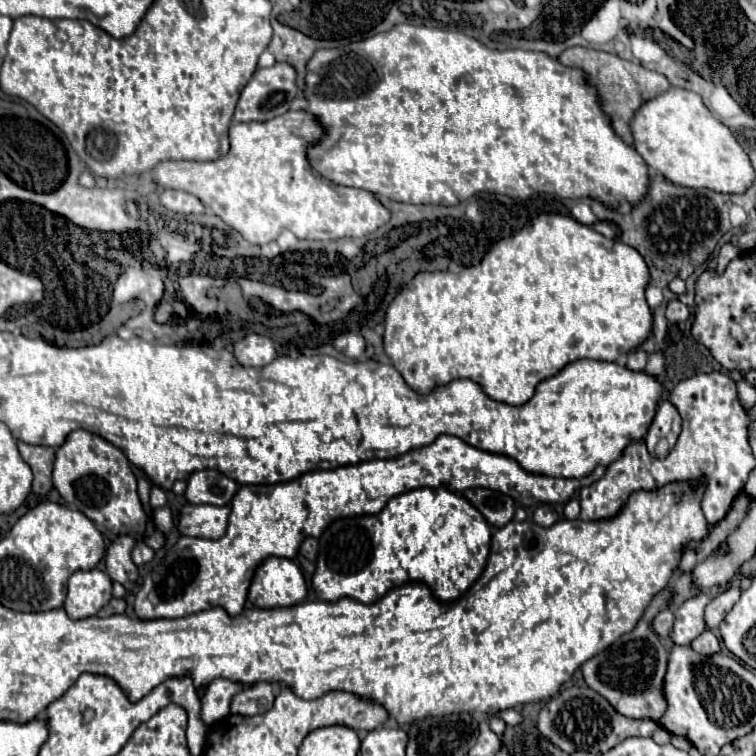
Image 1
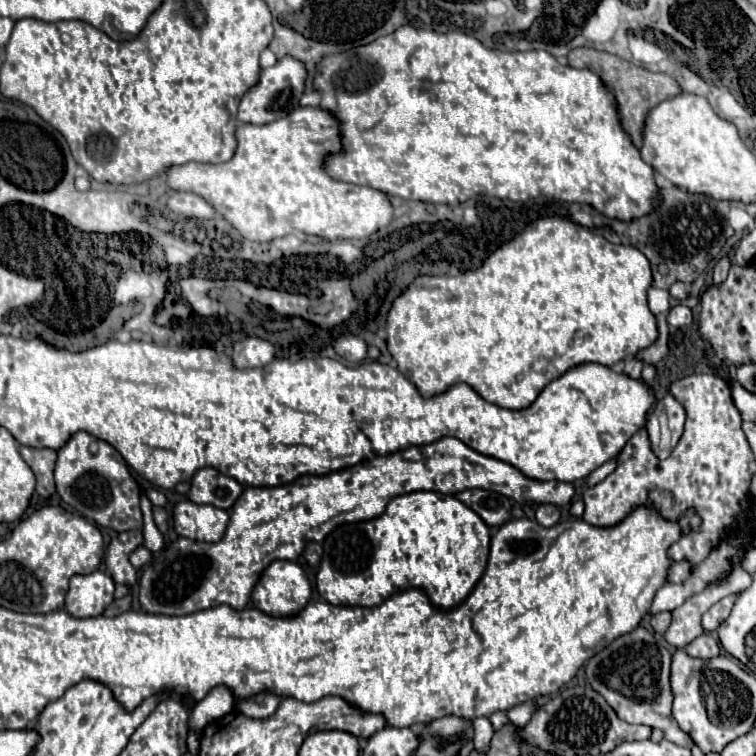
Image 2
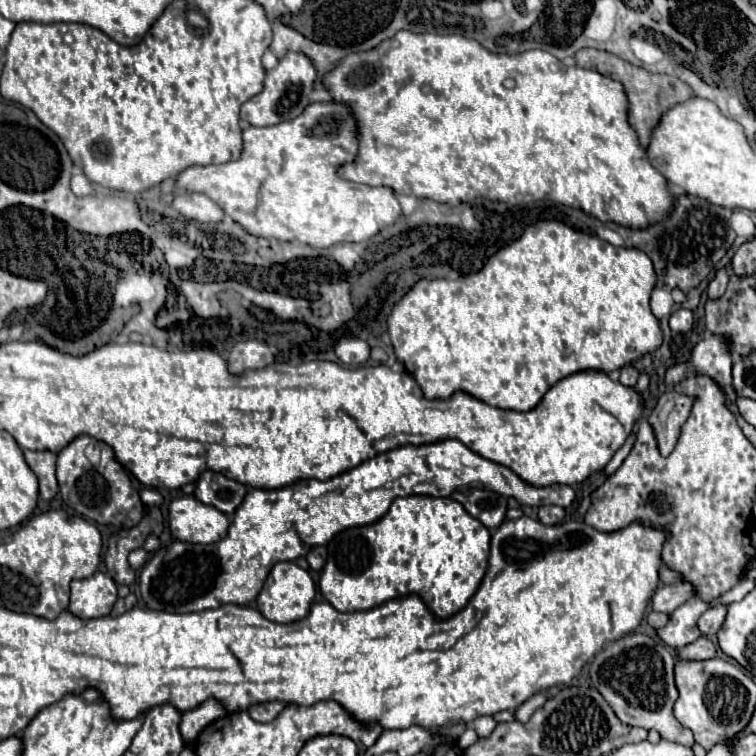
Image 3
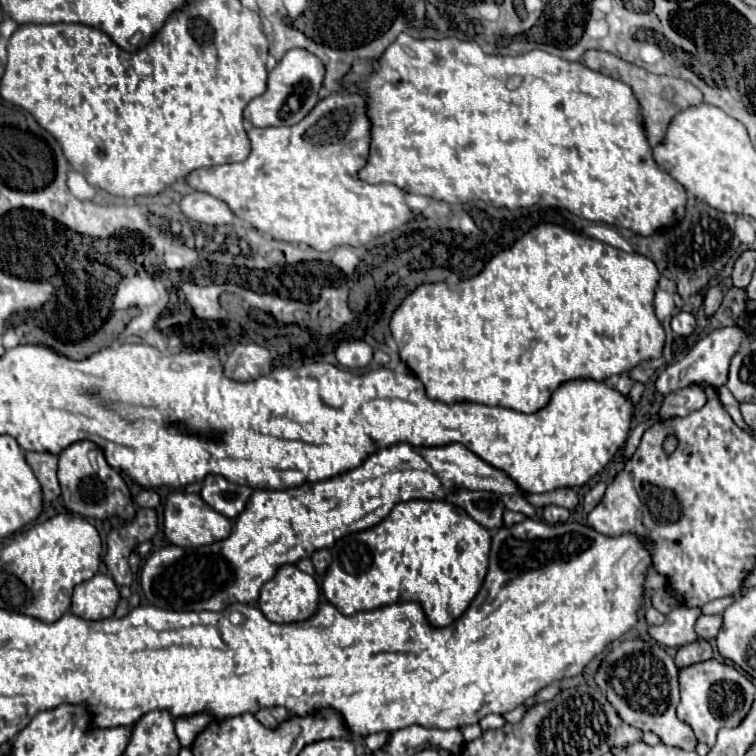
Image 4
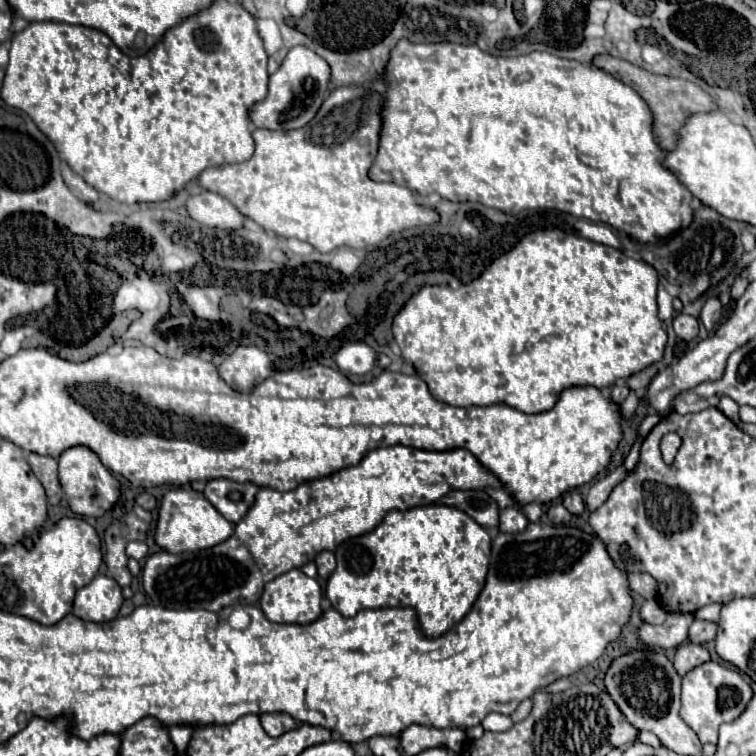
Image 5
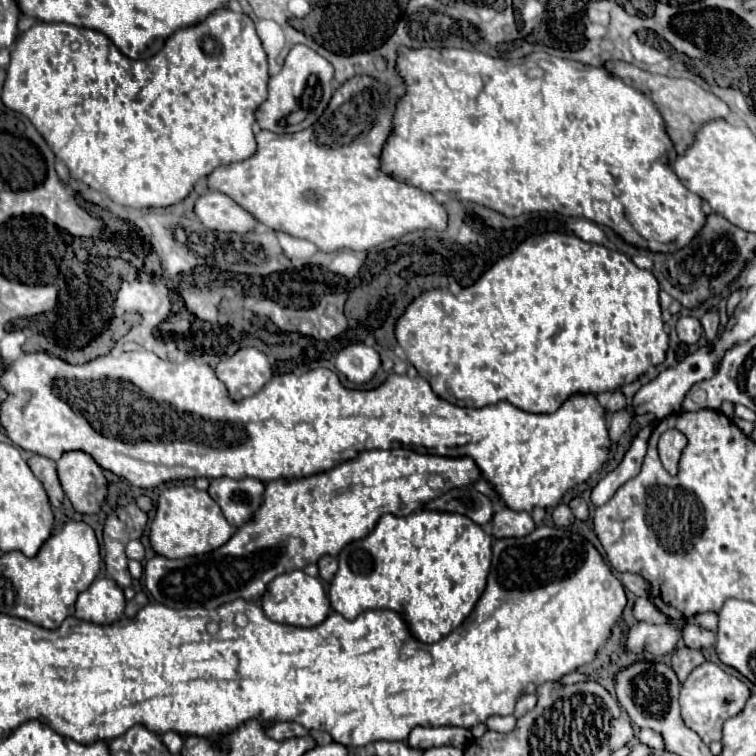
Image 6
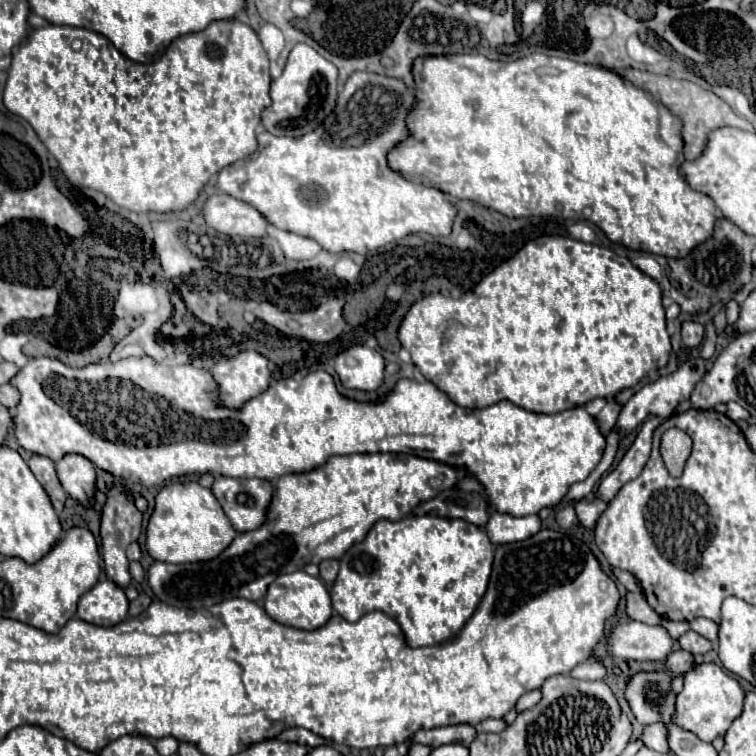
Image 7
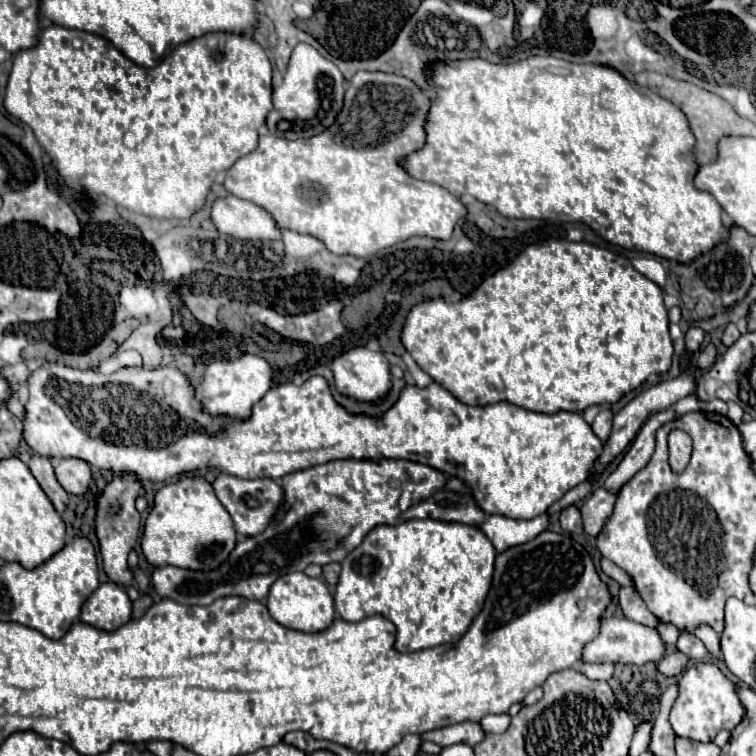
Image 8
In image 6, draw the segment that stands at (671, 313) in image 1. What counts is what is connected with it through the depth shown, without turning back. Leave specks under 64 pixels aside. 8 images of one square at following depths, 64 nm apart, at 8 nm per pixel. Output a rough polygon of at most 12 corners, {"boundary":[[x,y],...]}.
{"boundary":[[678,318],[676,332],[684,344],[696,344],[702,326],[696,318]]}

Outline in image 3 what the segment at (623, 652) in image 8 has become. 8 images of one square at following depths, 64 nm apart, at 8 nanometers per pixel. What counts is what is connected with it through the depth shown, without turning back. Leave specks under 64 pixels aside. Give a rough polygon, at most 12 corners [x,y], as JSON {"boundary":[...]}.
{"boundary":[[692,596],[670,614],[660,640],[678,650],[698,640],[708,604]]}

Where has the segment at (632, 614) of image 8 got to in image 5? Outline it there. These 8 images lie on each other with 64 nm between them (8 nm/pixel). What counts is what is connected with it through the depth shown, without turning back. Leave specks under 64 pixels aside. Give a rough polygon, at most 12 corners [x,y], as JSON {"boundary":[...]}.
{"boundary":[[644,600],[640,618],[648,624],[662,624],[666,612],[656,600]]}

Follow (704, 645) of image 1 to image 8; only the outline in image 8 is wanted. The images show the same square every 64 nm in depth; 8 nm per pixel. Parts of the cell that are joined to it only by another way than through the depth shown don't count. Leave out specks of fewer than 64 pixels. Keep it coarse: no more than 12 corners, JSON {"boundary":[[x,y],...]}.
{"boundary":[[670,652],[658,662],[664,676],[680,676],[688,664],[682,652]]}

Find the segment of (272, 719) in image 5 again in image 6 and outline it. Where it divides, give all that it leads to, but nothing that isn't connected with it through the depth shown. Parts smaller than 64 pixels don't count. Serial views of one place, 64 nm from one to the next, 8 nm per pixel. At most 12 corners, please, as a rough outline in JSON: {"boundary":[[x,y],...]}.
{"boundary":[[278,722],[266,728],[274,740],[310,736],[296,722]]}

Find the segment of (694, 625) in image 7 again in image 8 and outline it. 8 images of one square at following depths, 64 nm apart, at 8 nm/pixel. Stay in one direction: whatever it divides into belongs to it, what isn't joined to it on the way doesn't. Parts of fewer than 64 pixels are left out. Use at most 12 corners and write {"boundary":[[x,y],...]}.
{"boundary":[[698,626],[694,634],[712,656],[722,658],[720,636],[710,626]]}

